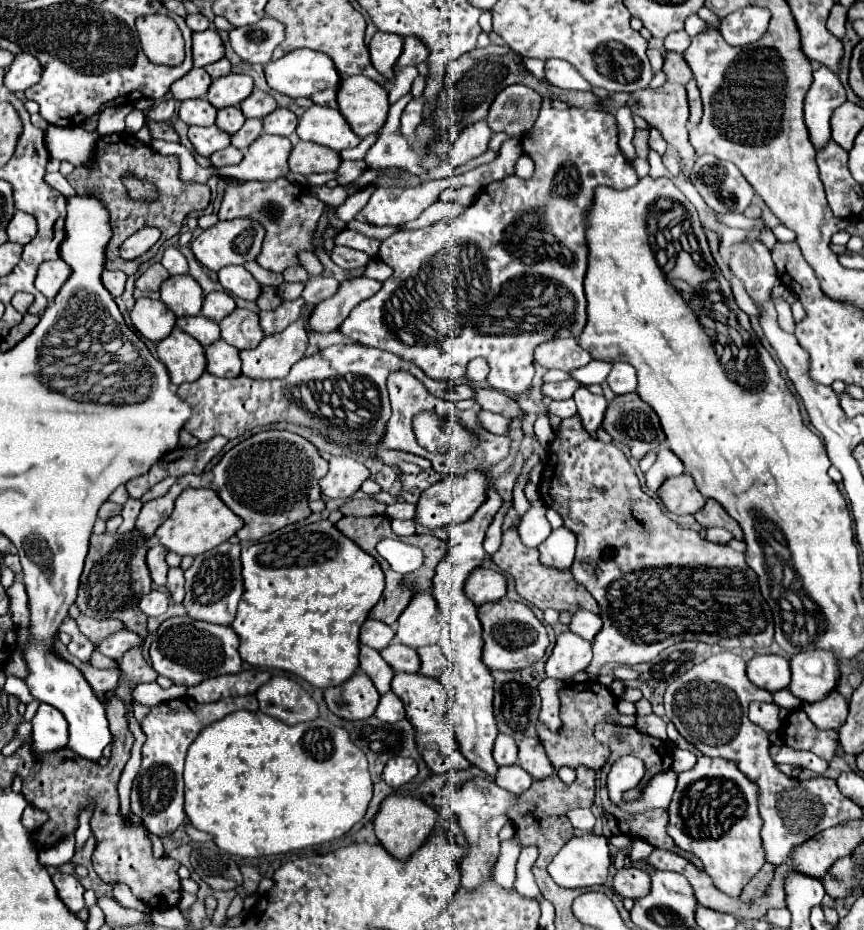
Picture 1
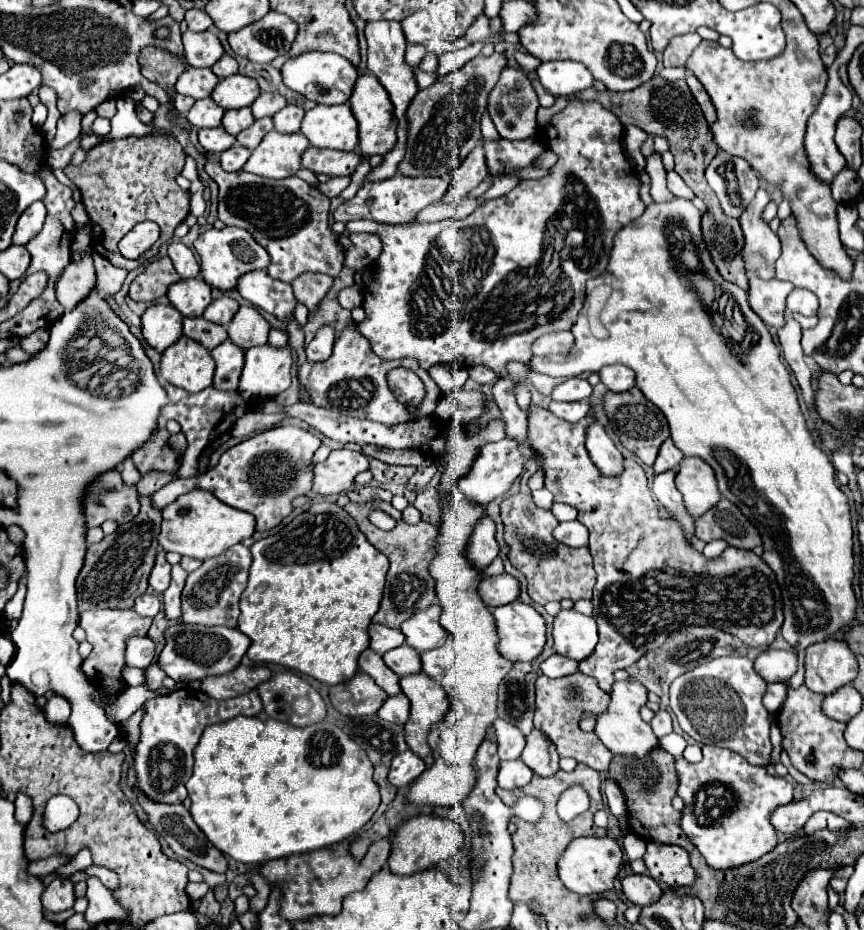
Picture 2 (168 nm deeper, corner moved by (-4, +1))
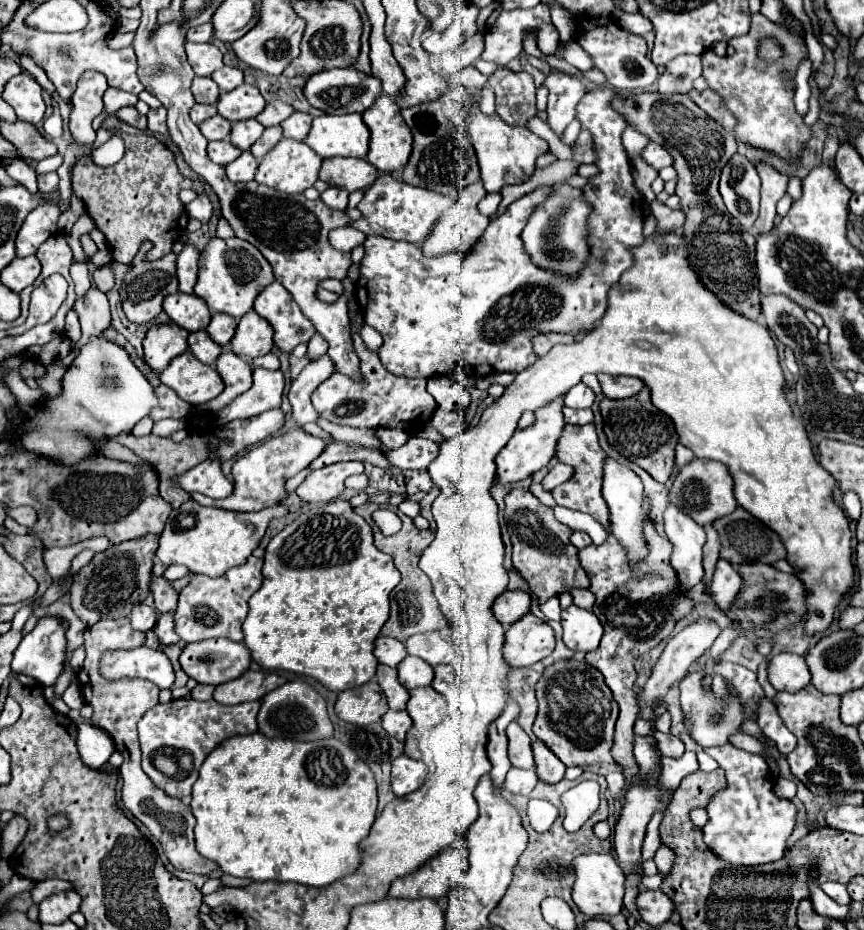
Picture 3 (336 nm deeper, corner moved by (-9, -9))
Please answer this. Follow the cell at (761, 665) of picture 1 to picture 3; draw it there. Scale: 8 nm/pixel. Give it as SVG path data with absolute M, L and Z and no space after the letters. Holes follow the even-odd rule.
M777 654L769 662L769 682L775 690L797 692L805 688L811 680L809 668L803 656L797 654Z

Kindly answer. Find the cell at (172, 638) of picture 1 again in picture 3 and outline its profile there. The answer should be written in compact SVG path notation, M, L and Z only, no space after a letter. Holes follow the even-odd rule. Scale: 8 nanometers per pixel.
M211 638L187 644L179 656L183 672L199 684L219 686L239 678L251 664L251 652L243 642Z

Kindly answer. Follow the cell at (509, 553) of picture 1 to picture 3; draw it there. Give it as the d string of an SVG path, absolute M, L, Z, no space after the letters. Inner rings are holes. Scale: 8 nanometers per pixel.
M513 490L505 498L505 522L513 542L513 566L527 580L531 592L539 602L547 602L553 596L571 592L573 588L589 588L589 576L581 568L577 548L569 542L571 530L555 520L553 510L533 498L529 490Z

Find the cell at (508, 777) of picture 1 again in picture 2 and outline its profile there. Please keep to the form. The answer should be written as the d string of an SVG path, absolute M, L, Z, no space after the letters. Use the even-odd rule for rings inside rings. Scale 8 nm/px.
M504 760L500 762L498 784L502 788L522 788L532 780L534 772L522 760Z

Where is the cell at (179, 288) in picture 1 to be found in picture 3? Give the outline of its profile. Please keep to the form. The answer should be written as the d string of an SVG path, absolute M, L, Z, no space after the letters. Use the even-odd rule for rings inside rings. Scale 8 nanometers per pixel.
M177 292L167 296L167 300L163 302L163 310L169 314L173 322L177 322L187 332L205 330L211 320L211 310L207 302L203 302L203 298L193 294Z

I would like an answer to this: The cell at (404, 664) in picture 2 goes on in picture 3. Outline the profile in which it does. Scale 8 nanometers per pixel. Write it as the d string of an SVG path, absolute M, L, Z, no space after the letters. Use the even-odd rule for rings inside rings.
M407 656L397 666L397 674L399 674L399 682L407 690L413 690L417 686L429 686L433 680L433 668L425 660L419 660L417 656Z

